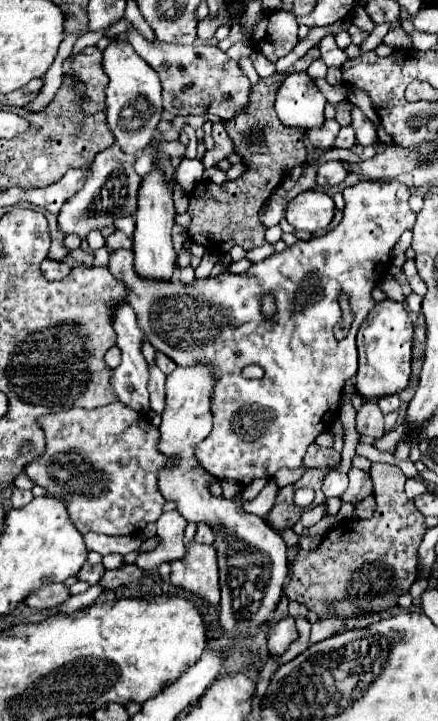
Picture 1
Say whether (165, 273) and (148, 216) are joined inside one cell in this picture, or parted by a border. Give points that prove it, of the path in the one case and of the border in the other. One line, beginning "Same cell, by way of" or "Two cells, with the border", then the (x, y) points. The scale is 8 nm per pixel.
Same cell, by way of (156, 245)

